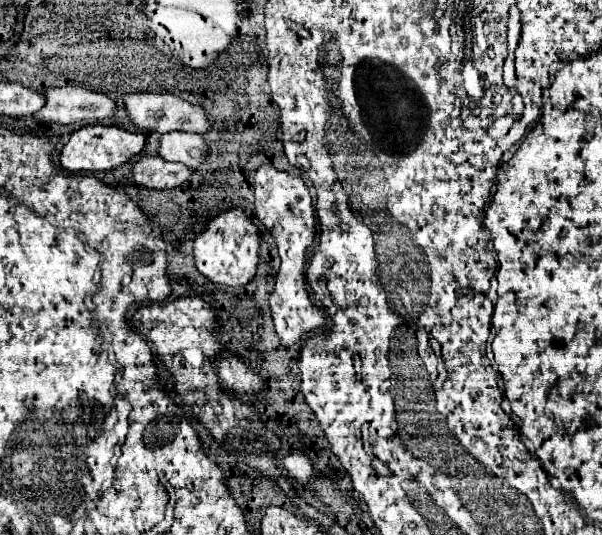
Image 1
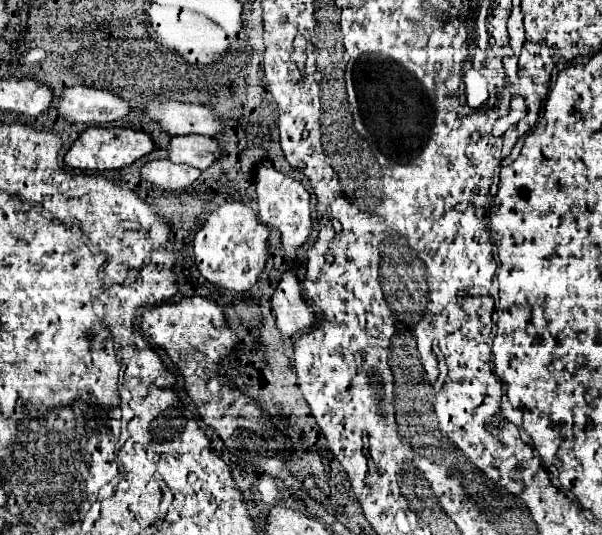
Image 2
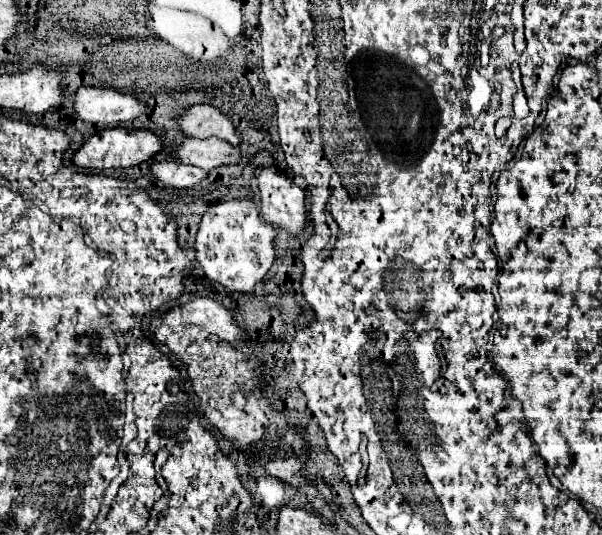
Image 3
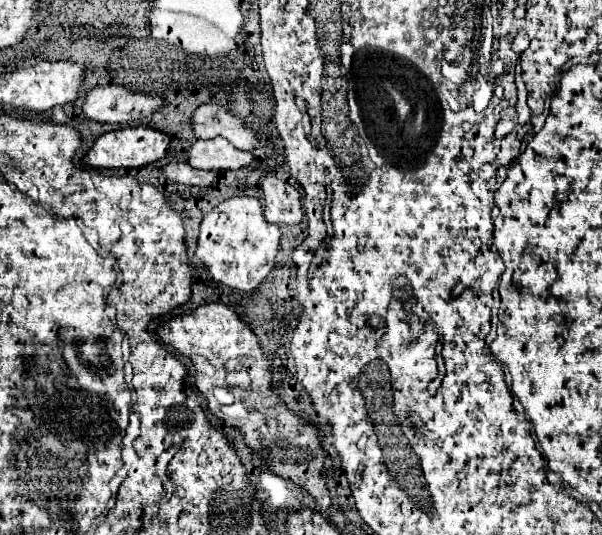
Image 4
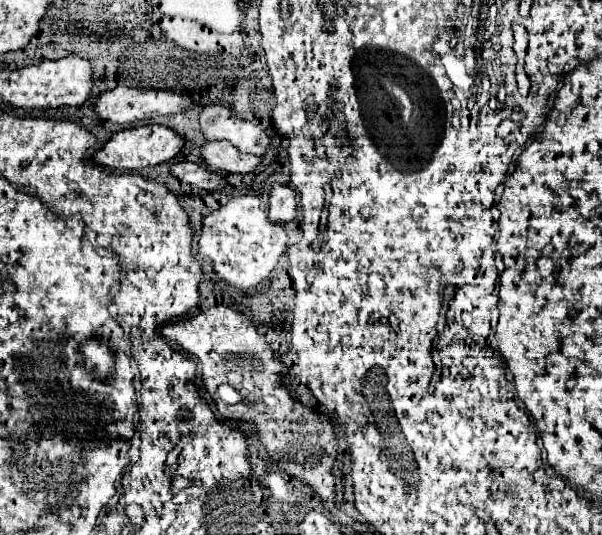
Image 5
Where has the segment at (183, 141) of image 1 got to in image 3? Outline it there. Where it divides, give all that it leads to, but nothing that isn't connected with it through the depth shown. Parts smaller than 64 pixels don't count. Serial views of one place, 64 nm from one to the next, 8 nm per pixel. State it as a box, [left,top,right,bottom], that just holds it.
[176,138,242,172]

